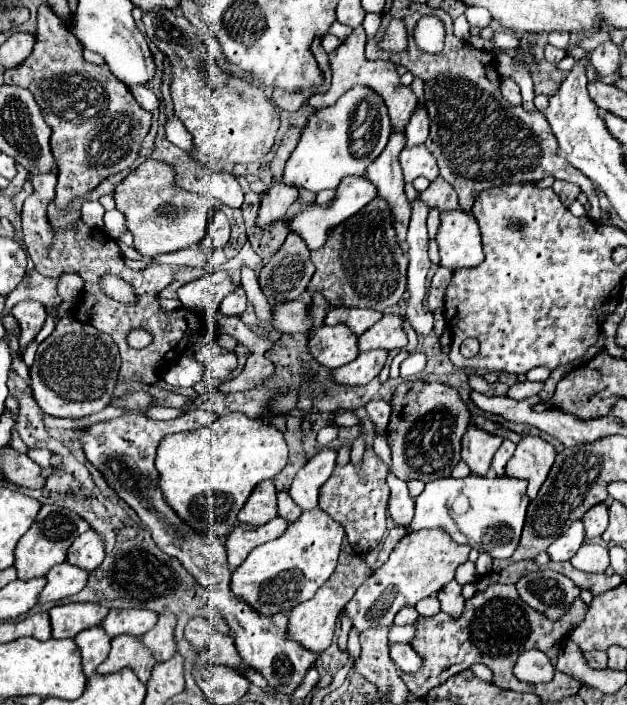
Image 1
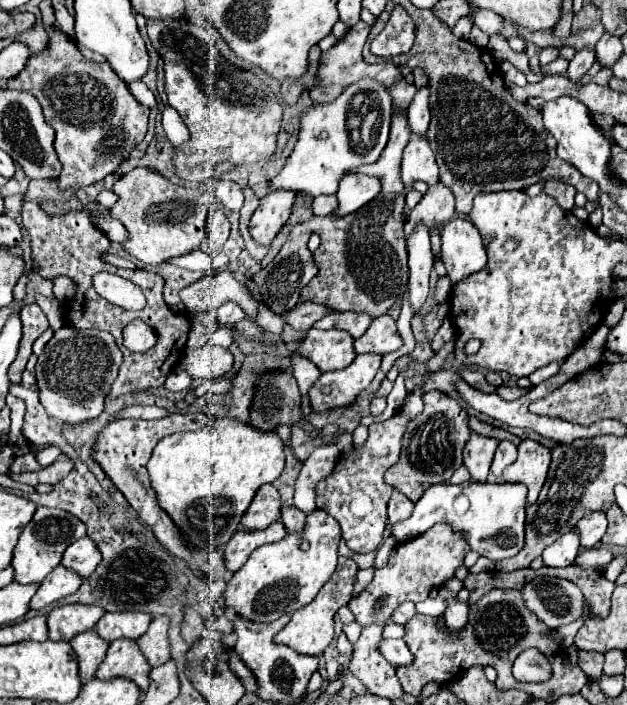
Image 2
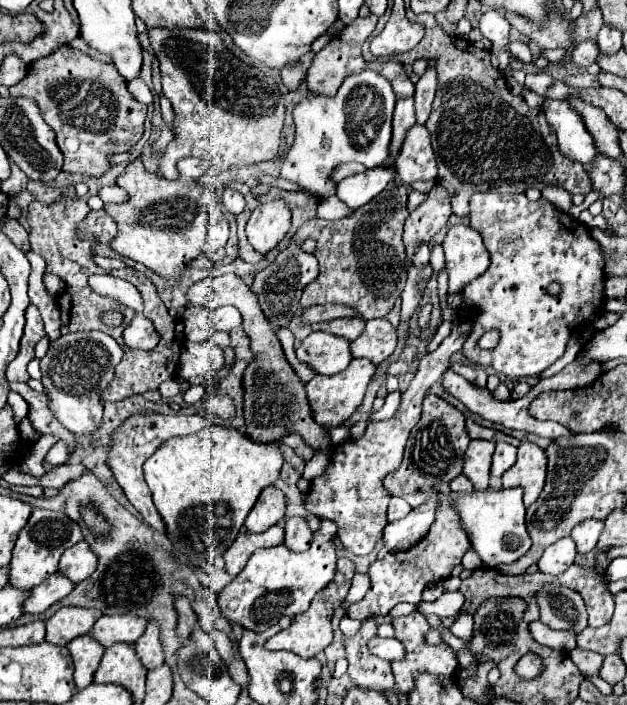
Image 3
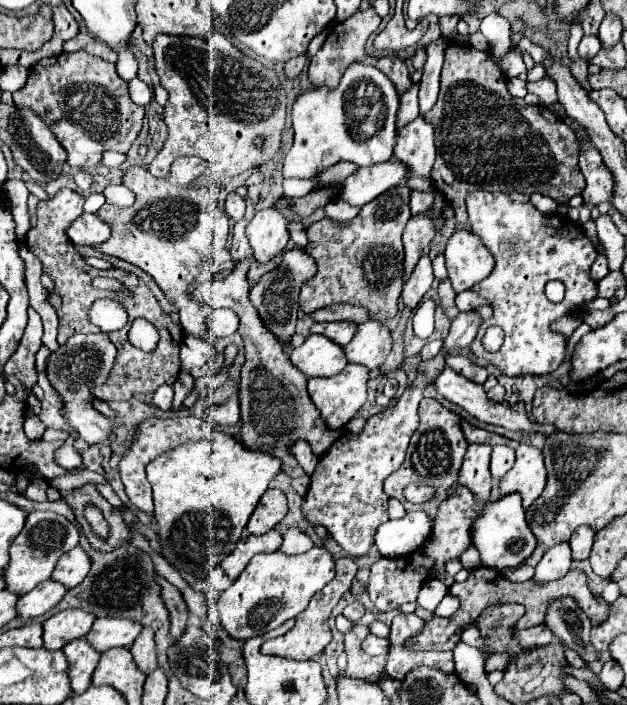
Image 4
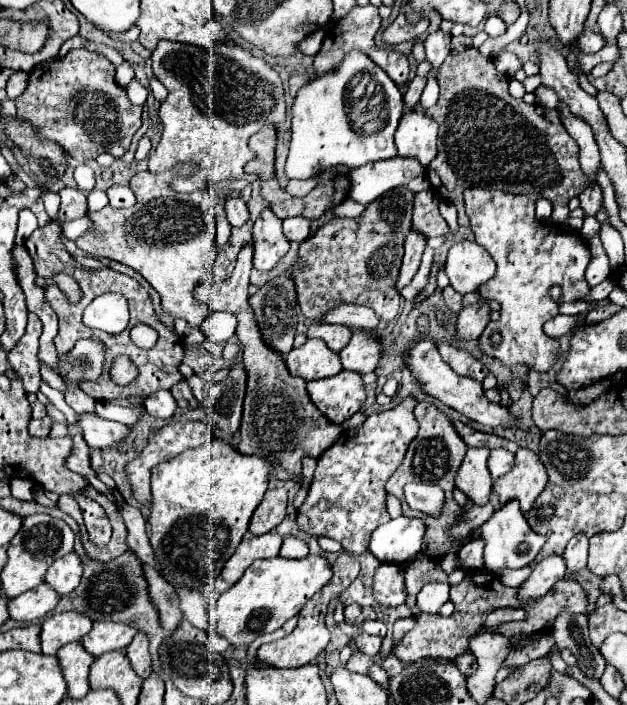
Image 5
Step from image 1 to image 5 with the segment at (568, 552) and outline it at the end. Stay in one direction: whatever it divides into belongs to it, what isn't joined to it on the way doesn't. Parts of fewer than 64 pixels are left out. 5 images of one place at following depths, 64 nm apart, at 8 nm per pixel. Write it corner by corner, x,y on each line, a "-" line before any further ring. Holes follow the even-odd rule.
552,554
548,558
544,558
542,562
538,562
530,574
530,578
520,586
520,600
530,600
530,598
538,598
542,594
548,592
548,588
552,588
552,584
556,580
562,580
566,576
566,564
564,564
564,556
562,554

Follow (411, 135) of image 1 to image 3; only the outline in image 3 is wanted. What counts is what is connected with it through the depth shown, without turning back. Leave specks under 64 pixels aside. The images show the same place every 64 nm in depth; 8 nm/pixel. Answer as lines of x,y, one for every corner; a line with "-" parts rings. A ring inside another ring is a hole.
428,64
428,72
418,80
416,92
414,92
414,110
416,110
416,124
424,126
430,116
430,104
434,100
436,92
436,72
434,64

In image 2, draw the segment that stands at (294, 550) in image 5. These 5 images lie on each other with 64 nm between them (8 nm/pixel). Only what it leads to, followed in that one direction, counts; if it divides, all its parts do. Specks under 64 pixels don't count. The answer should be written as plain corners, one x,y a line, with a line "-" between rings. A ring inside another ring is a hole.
282,504
282,518
280,518
286,526
288,532
298,532
298,528
304,526
304,520
306,520
306,514
302,510
298,510
296,506
288,506
288,504

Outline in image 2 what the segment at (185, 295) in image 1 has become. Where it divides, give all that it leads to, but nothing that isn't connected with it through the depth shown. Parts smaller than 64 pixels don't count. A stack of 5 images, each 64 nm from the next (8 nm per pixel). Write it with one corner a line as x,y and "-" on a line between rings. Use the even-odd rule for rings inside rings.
232,274
204,276
180,290
180,298
184,308
190,312
218,310
226,300
234,300
252,320
256,318
256,300
250,296
244,284
236,282

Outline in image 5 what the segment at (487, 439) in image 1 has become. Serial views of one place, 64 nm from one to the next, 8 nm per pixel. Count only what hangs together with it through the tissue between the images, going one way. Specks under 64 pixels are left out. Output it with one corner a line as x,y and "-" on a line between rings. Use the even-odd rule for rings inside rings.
468,448
466,458
456,474
456,488
480,506
488,504
488,496
492,490
492,478
486,466
488,454
490,448

